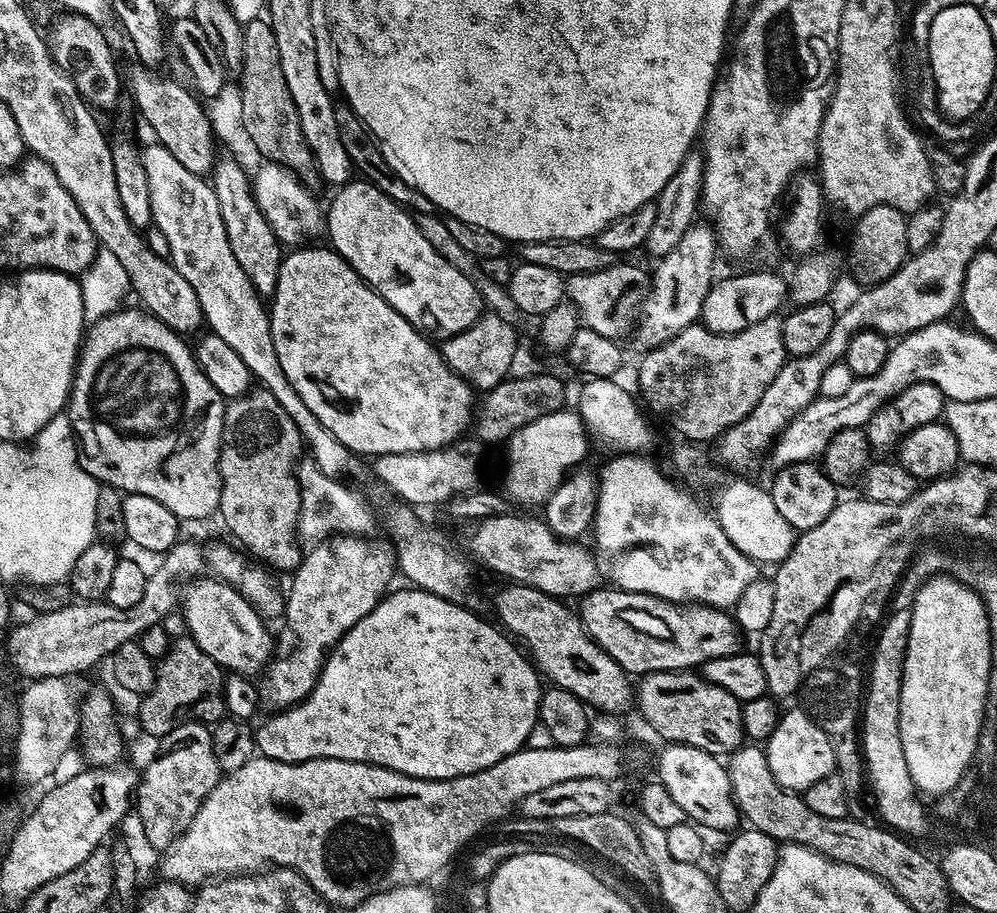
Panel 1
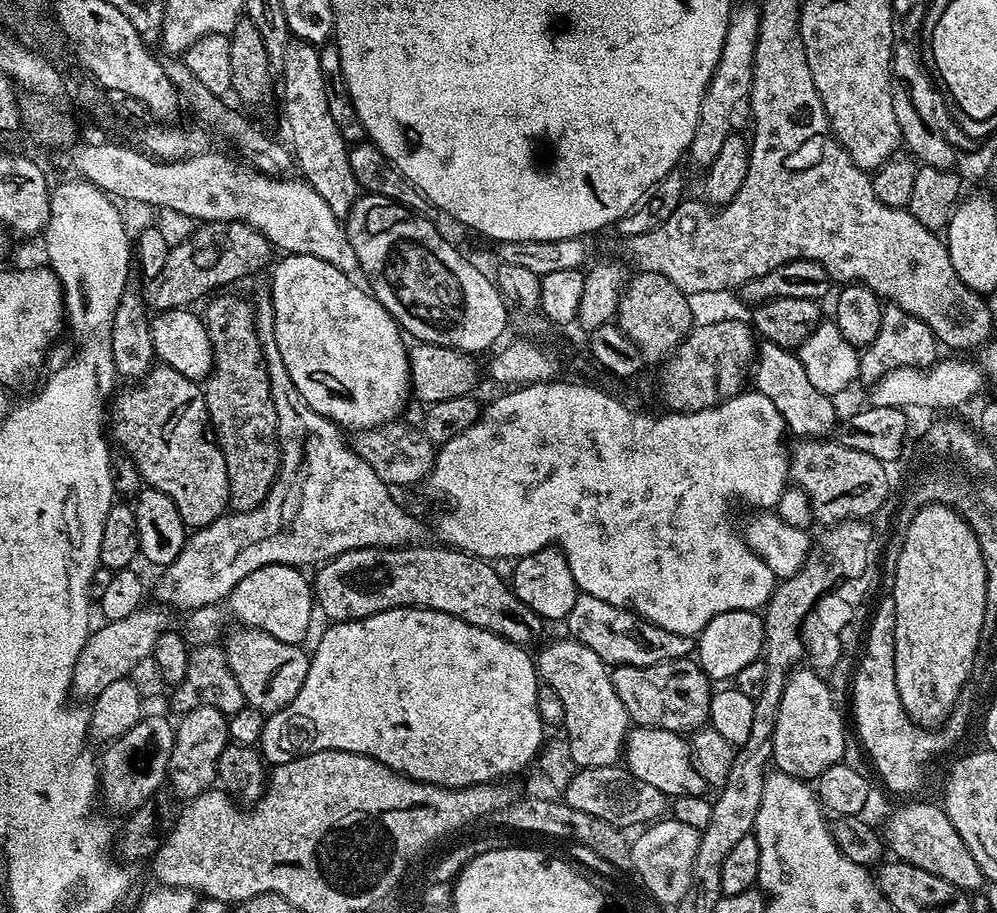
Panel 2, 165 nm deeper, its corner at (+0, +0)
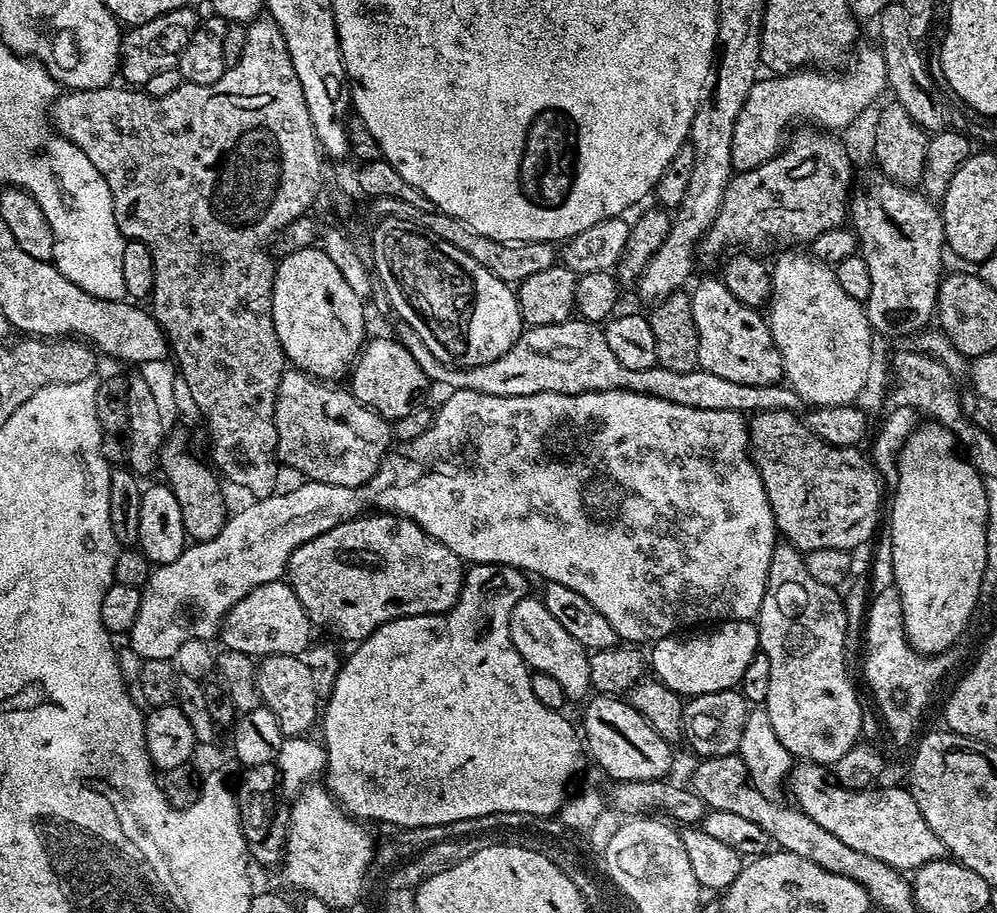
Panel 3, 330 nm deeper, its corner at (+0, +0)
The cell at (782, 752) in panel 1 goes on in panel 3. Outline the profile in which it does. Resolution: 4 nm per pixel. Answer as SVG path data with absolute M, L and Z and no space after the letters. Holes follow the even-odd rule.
M787 542L777 543L772 550L770 558L770 570L768 571L768 585L766 594L762 598L762 606L758 617L758 627L760 629L760 647L759 651L770 658L770 690L766 694L763 707L767 708L770 714L770 723L774 725L774 731L778 734L778 742L786 746L786 750L797 761L807 762L809 764L823 764L831 766L836 763L846 750L850 750L861 739L860 736L860 700L856 697L856 688L852 685L852 680L848 677L848 664L844 661L844 652L846 652L845 637L847 634L847 610L844 608L844 600L841 593L835 587L823 585L816 582L810 576L805 568L805 557L796 551L794 545Z

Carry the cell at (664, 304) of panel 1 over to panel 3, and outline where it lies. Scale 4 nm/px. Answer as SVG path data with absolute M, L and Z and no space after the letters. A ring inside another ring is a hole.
M857 47L851 53L851 56L853 55L852 69L849 72L840 72L837 76L824 72L828 70L797 70L787 74L773 75L771 77L773 80L757 79L746 102L742 102L742 110L738 110L738 118L734 122L734 138L730 141L730 158L733 169L737 173L749 172L762 166L770 158L774 158L777 152L785 147L784 128L790 127L795 120L808 120L804 122L811 122L817 129L827 130L832 134L839 133L839 128L850 127L888 88L886 62L879 47L859 48Z

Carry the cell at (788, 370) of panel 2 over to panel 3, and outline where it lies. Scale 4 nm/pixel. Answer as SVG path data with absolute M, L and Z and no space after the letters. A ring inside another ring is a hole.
M720 278L702 281L696 289L691 289L690 295L694 326L698 330L698 366L701 370L746 386L781 383L782 358L767 319L757 309L738 302Z

